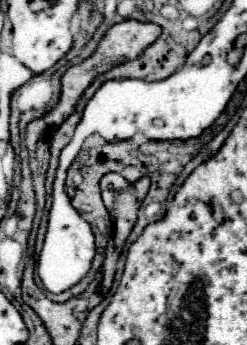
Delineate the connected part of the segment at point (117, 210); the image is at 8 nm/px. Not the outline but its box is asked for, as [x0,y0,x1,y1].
[100,174,150,226]

